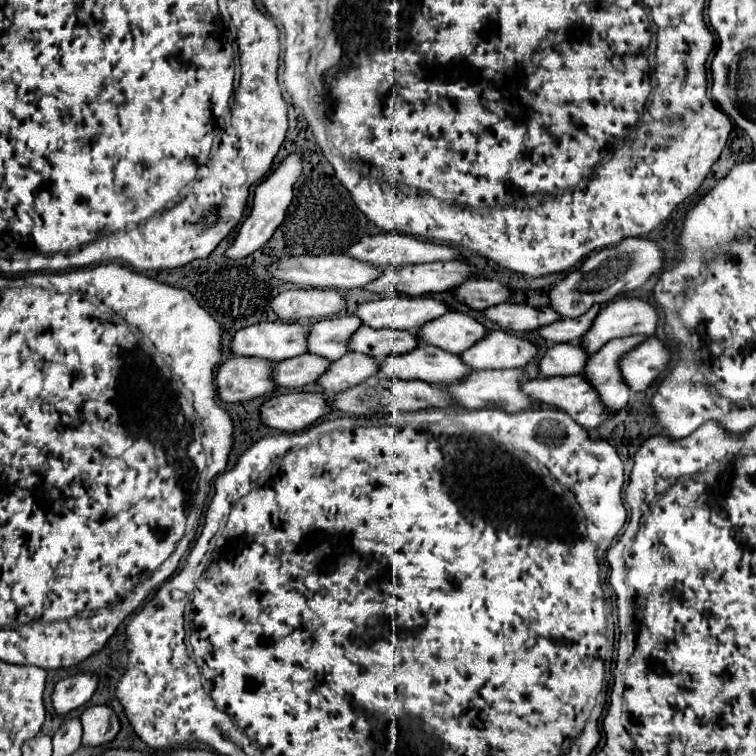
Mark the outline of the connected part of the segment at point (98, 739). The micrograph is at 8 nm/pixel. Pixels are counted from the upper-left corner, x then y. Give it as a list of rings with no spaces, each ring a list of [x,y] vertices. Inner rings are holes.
[[[108,705],[88,707],[80,715],[80,723],[84,727],[82,745],[86,745],[86,747],[102,747],[102,745],[114,741],[114,737],[120,731],[120,721]]]

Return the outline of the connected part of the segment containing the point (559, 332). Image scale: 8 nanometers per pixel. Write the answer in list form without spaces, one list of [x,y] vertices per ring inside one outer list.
[[[590,309],[588,313],[584,313],[584,317],[576,317],[576,319],[558,319],[550,325],[544,325],[536,331],[530,331],[528,335],[536,335],[544,341],[550,343],[578,343],[580,337],[590,329],[594,317],[598,315],[600,309]]]

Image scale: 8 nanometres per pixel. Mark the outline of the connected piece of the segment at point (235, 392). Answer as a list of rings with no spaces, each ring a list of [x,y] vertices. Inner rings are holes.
[[[228,357],[216,373],[218,397],[224,403],[238,403],[272,393],[276,389],[272,377],[268,377],[272,365],[252,357]]]

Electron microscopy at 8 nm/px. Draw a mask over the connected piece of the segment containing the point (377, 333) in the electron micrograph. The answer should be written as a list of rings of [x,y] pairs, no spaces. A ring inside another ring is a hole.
[[[366,325],[356,329],[348,339],[348,349],[356,353],[364,353],[382,361],[388,353],[404,353],[414,349],[416,341],[412,341],[410,331],[394,331],[394,329],[368,329]]]

